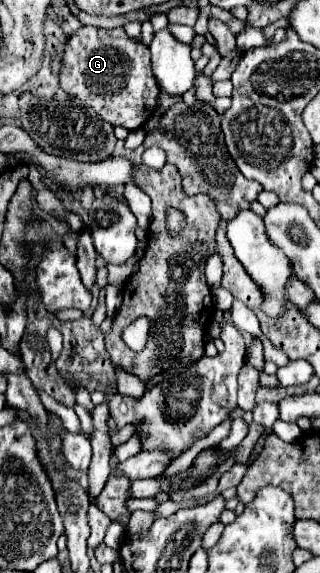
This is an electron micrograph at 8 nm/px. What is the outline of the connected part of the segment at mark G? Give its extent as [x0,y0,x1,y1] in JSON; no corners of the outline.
[61,26,159,130]

